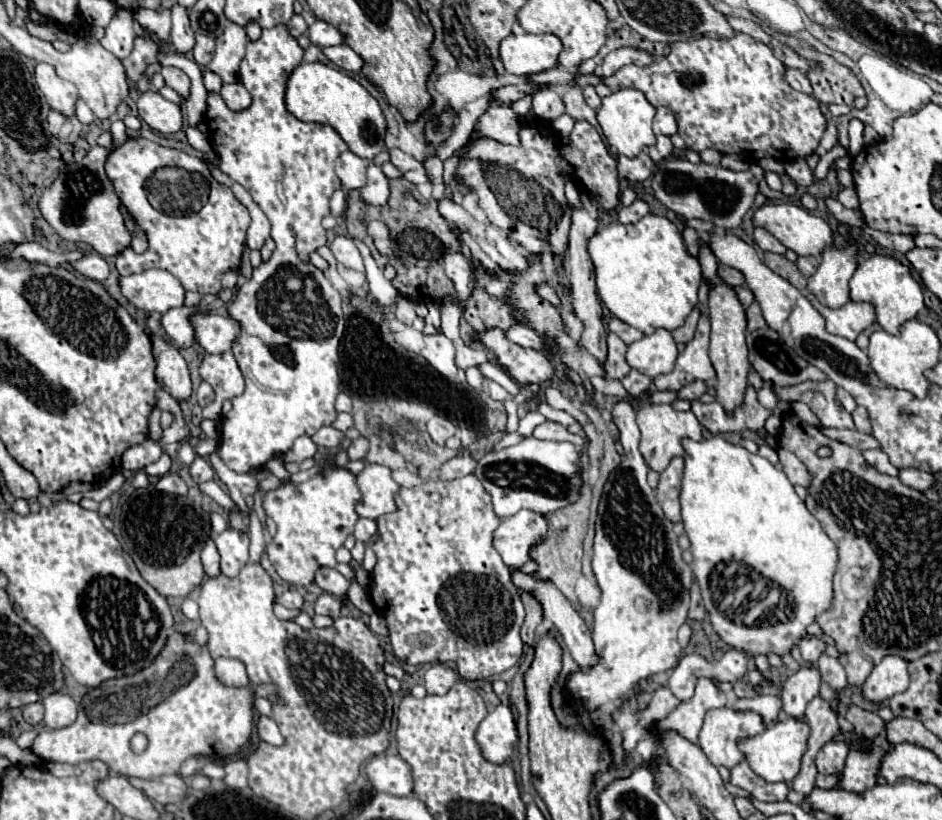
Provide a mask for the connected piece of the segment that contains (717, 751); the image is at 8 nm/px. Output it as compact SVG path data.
M716 708L706 714L700 730L700 748L708 760L720 768L732 770L744 760L744 752L738 748L740 738L752 738L762 732L766 724L754 712L734 712L732 708Z

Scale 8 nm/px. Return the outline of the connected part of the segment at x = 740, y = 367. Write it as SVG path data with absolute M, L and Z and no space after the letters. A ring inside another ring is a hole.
M700 242L698 250L698 260L702 264L704 278L708 280L710 286L710 298L708 298L708 308L710 308L710 360L716 370L716 400L722 404L722 408L732 414L742 402L744 402L744 392L746 392L746 376L748 376L748 348L744 342L744 332L746 332L746 316L744 316L744 306L740 304L736 292L718 276L718 260L710 246L706 242Z

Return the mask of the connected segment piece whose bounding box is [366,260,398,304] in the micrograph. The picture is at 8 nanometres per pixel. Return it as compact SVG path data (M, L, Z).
M366 260L366 276L368 276L368 284L370 284L370 292L378 298L378 302L388 304L388 302L396 302L398 294L396 290L390 286L390 282L384 278L384 274L380 272L380 268L376 266L374 260Z

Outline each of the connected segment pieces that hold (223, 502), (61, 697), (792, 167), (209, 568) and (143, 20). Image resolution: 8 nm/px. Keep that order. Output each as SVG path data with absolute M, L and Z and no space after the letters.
M210 480L210 482L202 482L202 484L200 484L200 490L202 490L204 494L208 494L212 500L216 500L226 512L234 512L234 510L238 510L236 502L224 492L224 488L222 488L218 482L214 482L214 480Z
M56 692L56 694L50 694L46 700L44 700L44 724L48 728L66 728L70 724L74 724L76 720L76 702L64 694L64 692Z
M792 160L786 164L786 172L792 176L792 180L798 184L798 186L812 186L816 182L816 176L814 176L814 170L806 164L806 160Z
M208 540L208 542L206 542L206 548L202 550L202 564L204 564L204 570L206 570L206 574L208 574L210 578L220 576L220 566L218 566L218 562L220 562L220 556L218 556L218 552L216 552L216 546L214 546L212 540Z
M140 8L136 12L136 20L142 24L142 28L150 34L154 34L162 44L166 44L170 38L170 10L164 8L160 12Z

